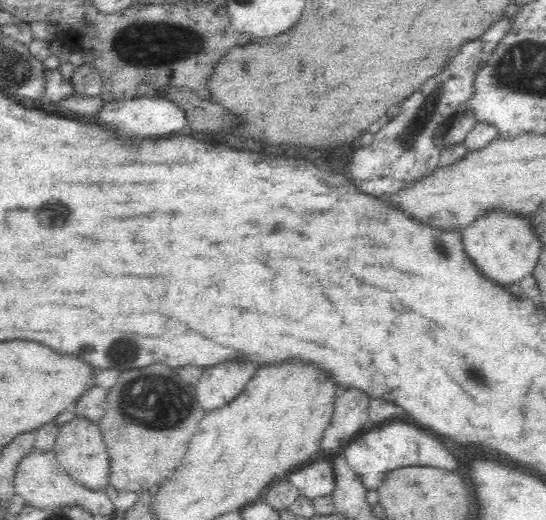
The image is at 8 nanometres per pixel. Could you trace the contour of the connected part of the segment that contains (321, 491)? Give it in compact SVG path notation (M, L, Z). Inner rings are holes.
M317 460L311 466L287 476L291 482L307 499L329 497L336 488L335 466L331 461Z

